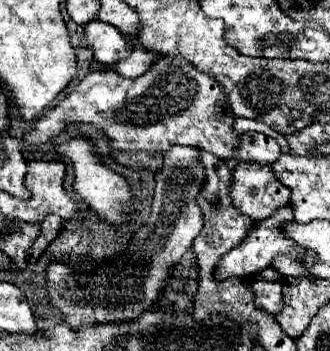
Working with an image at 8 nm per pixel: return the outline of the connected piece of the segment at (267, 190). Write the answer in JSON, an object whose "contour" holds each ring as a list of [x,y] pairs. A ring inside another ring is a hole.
{"contour":[[[240,161],[232,171],[230,199],[240,213],[262,221],[278,207],[290,203],[290,189],[276,179],[272,165]]]}

